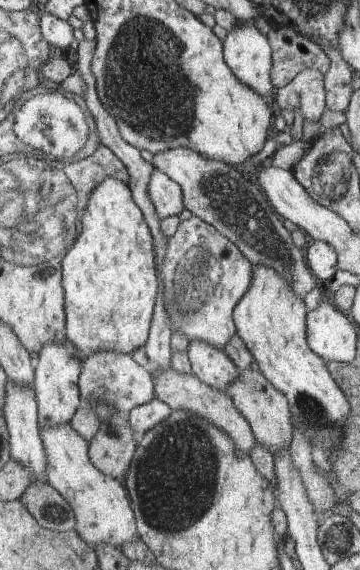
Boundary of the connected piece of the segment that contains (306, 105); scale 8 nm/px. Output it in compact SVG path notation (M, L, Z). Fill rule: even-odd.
M304 68L289 83L278 89L277 102L281 109L300 109L307 121L318 121L328 110L325 102L325 78L320 70Z

